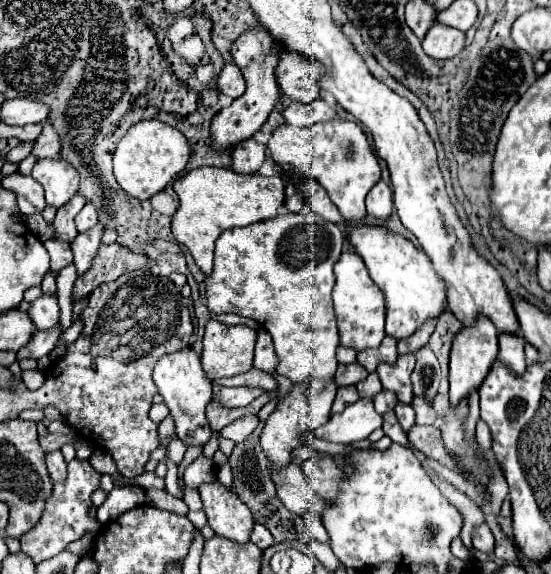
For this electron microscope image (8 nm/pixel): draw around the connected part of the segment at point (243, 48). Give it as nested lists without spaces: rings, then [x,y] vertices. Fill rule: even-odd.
[[[258,23],[256,27],[250,27],[244,35],[240,35],[236,39],[236,43],[232,45],[232,61],[240,67],[240,71],[244,73],[246,79],[246,93],[238,99],[234,99],[234,103],[226,109],[222,109],[214,119],[212,119],[212,141],[214,147],[218,149],[226,149],[232,147],[248,137],[252,137],[268,119],[270,111],[276,107],[278,99],[280,99],[280,89],[278,89],[278,79],[274,75],[274,69],[278,65],[278,55],[282,53],[282,45],[278,45],[272,35],[268,35],[268,31],[264,31],[264,25]]]

